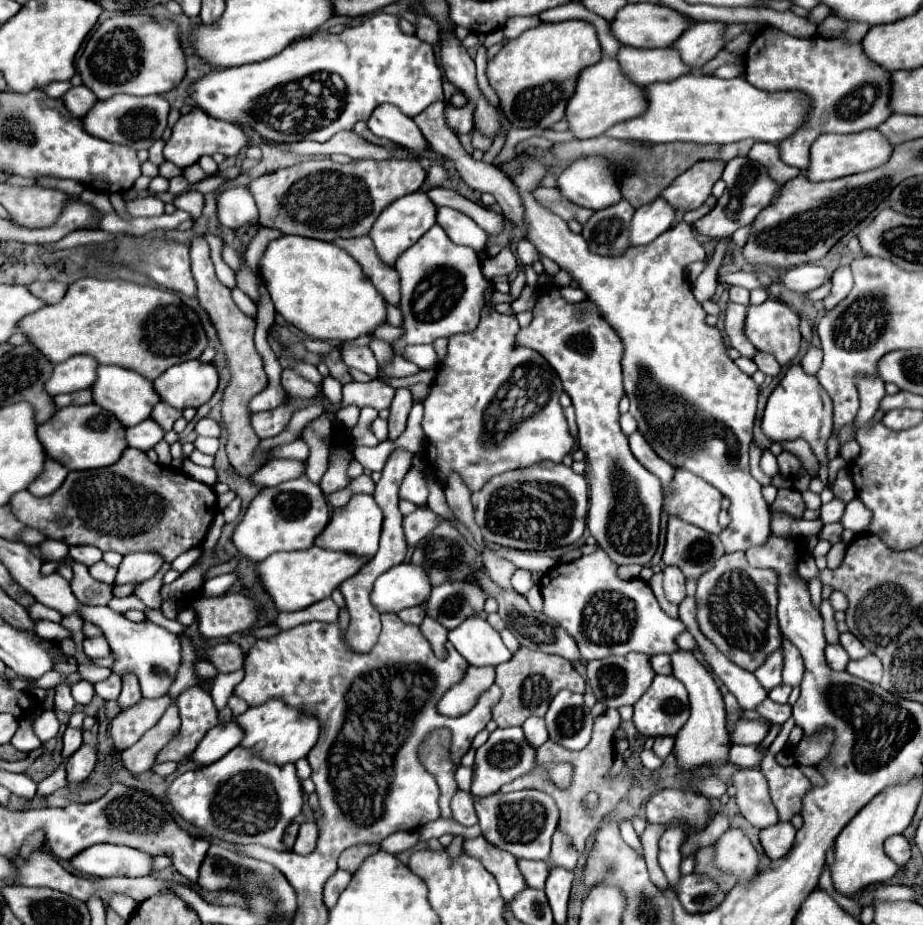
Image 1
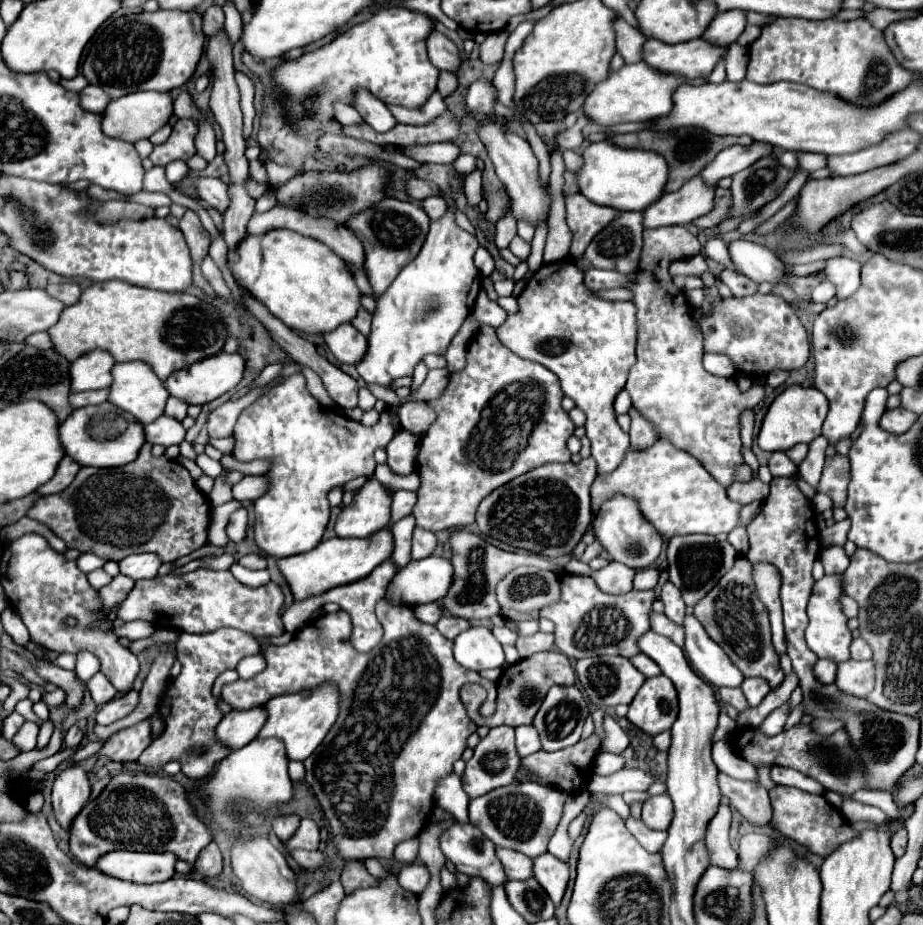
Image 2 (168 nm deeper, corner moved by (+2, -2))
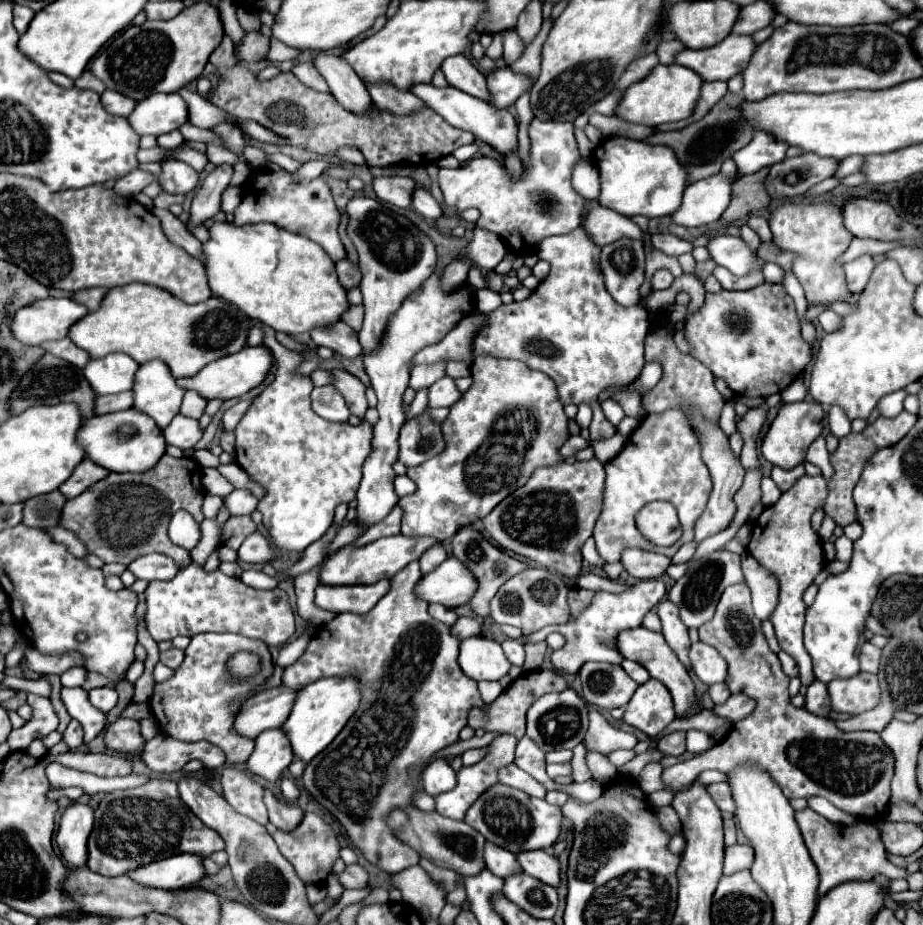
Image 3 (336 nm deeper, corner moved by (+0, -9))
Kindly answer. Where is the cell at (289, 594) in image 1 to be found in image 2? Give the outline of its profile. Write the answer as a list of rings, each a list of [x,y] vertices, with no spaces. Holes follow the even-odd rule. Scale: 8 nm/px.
[[[383,528],[367,538],[331,538],[325,542],[319,542],[313,550],[305,554],[295,554],[289,558],[279,560],[279,570],[287,578],[295,600],[309,598],[311,594],[323,594],[325,590],[331,590],[333,586],[349,584],[353,580],[361,580],[369,576],[379,564],[383,564],[387,558],[391,558],[395,548],[391,530]]]

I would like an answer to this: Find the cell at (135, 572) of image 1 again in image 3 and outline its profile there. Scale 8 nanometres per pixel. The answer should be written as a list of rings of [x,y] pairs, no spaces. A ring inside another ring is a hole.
[[[151,553],[151,555],[143,555],[143,557],[135,559],[129,565],[129,571],[137,579],[155,581],[155,579],[171,579],[171,577],[175,577],[175,573],[179,569],[171,557],[161,555],[161,553]]]

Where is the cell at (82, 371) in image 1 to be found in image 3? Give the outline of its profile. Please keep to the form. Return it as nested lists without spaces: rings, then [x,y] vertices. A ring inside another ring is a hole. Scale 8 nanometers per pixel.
[[[111,353],[101,359],[91,359],[83,367],[83,375],[97,395],[109,395],[129,391],[133,387],[133,375],[137,369],[139,365],[135,365],[129,355]]]

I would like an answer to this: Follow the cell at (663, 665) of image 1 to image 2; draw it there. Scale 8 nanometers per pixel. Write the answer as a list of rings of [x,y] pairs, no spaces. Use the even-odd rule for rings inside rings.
[[[635,654],[635,656],[631,656],[629,658],[631,662],[633,662],[633,666],[643,674],[643,676],[657,676],[657,674],[661,674],[661,670],[659,670],[659,666],[649,658],[649,656],[645,656],[645,654]]]

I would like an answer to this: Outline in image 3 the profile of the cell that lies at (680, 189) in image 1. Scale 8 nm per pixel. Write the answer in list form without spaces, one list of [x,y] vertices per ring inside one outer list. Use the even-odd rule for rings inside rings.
[[[757,131],[755,137],[751,139],[751,143],[745,145],[743,149],[739,149],[739,153],[735,153],[733,161],[737,165],[739,175],[751,175],[763,167],[771,167],[771,165],[783,161],[785,151],[787,151],[785,143],[775,141],[771,135],[767,135],[763,131]]]

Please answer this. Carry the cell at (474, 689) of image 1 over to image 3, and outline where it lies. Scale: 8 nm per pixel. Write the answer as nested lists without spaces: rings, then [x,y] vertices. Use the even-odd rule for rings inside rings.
[[[479,681],[479,691],[481,691],[483,701],[491,703],[491,701],[495,701],[501,695],[503,687],[501,687],[499,681]]]

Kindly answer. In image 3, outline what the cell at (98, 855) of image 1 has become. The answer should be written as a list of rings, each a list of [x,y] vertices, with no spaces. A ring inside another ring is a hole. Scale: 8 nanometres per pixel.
[[[181,853],[163,861],[155,861],[151,865],[141,865],[139,869],[133,869],[131,873],[125,873],[125,875],[129,875],[133,881],[137,881],[143,887],[173,891],[179,887],[173,887],[173,885],[161,887],[157,883],[185,883],[183,887],[189,887],[197,883],[205,875],[205,871],[201,865],[201,857]]]

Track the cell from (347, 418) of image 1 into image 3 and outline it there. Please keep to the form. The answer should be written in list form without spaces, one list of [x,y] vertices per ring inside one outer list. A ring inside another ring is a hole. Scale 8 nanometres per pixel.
[[[331,369],[331,385],[343,395],[349,411],[357,417],[363,417],[367,411],[367,401],[365,401],[365,385],[353,377],[351,373],[343,369]]]

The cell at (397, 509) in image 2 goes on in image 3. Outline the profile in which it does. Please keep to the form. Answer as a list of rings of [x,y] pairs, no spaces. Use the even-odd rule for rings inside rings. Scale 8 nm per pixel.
[[[397,505],[379,525],[373,525],[371,529],[367,529],[353,545],[367,545],[367,543],[371,543],[375,539],[397,535],[399,529],[401,529],[401,517],[403,517],[403,509]]]

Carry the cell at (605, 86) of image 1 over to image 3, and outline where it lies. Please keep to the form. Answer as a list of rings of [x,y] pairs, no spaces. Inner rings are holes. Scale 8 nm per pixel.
[[[657,65],[645,79],[629,85],[623,93],[623,99],[619,101],[615,115],[627,123],[639,123],[647,127],[657,127],[661,123],[681,121],[687,119],[693,113],[693,107],[699,99],[703,79],[681,65]]]

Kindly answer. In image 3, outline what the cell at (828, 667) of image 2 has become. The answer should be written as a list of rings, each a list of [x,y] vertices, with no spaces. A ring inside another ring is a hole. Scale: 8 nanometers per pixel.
[[[815,679],[809,687],[807,687],[807,693],[805,693],[805,709],[815,713],[815,715],[821,715],[821,717],[827,717],[829,711],[831,711],[831,701],[827,697],[827,683]]]

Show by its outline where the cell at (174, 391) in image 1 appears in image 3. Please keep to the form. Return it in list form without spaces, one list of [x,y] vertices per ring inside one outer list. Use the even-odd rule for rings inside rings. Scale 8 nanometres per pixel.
[[[259,345],[259,347],[243,347],[239,353],[231,355],[231,357],[223,357],[219,361],[211,361],[207,363],[195,377],[187,377],[187,379],[177,379],[177,385],[181,389],[195,389],[197,393],[203,393],[203,397],[207,397],[207,401],[211,399],[233,399],[233,397],[241,397],[247,391],[251,391],[253,387],[257,387],[265,375],[269,373],[273,363],[273,355],[267,347]]]

